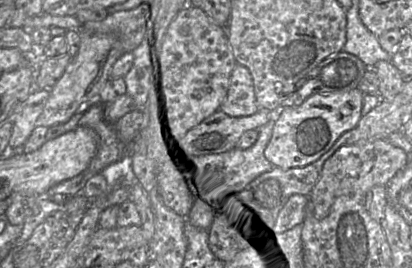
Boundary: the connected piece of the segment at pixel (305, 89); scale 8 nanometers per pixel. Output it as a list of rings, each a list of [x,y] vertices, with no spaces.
[[[345,51],[332,54],[303,79],[298,91],[286,97],[283,107],[298,106],[314,94],[358,88],[366,69],[367,66],[357,56]]]

